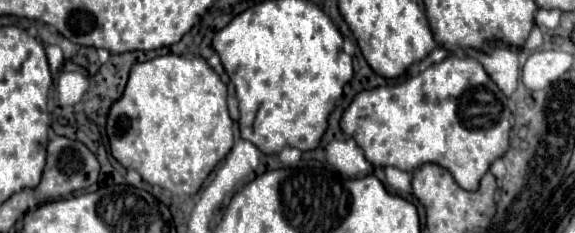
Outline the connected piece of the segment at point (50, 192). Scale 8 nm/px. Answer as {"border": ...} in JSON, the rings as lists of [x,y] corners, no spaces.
{"border":[[[56,136],[54,140],[50,140],[48,144],[48,158],[46,158],[46,168],[42,174],[42,182],[36,188],[36,198],[40,202],[50,202],[50,200],[58,200],[58,198],[66,198],[76,190],[88,188],[90,184],[96,182],[100,172],[100,164],[96,160],[96,156],[82,144],[64,136]]]}

